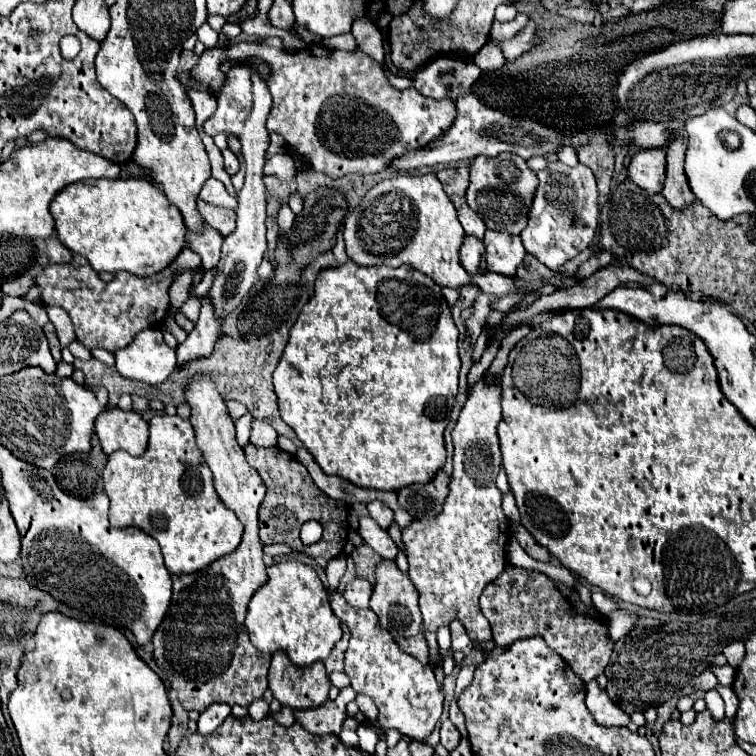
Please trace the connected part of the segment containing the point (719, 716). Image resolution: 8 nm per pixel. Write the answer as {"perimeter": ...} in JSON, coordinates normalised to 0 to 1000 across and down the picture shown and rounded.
{"perimeter":[[[934,914],[931,927],[934,927],[934,935],[942,943],[942,948],[947,948],[947,954],[955,954],[958,951],[958,927],[955,927],[952,917],[950,914]]]}

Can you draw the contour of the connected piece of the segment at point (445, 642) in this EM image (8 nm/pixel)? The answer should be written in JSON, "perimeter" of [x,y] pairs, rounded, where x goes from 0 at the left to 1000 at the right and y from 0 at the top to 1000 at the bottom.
{"perimeter":[[[593,829],[579,832],[579,853],[582,853],[582,866],[593,869],[595,864],[595,832]]]}

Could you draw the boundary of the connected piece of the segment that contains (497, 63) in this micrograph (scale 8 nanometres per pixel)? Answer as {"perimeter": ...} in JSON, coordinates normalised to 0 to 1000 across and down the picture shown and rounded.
{"perimeter":[[[648,52],[638,65],[632,65],[632,67],[627,70],[624,81],[627,81],[638,94],[656,94],[656,91],[661,91],[661,89],[669,83],[661,62],[659,62],[651,52]]]}

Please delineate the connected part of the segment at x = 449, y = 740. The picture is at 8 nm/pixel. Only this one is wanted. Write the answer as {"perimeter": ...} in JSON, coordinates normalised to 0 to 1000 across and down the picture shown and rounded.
{"perimeter":[[[587,954],[582,962],[582,985],[587,985],[593,993],[598,993],[598,991],[603,991],[606,980],[608,980],[606,964],[595,954]]]}

